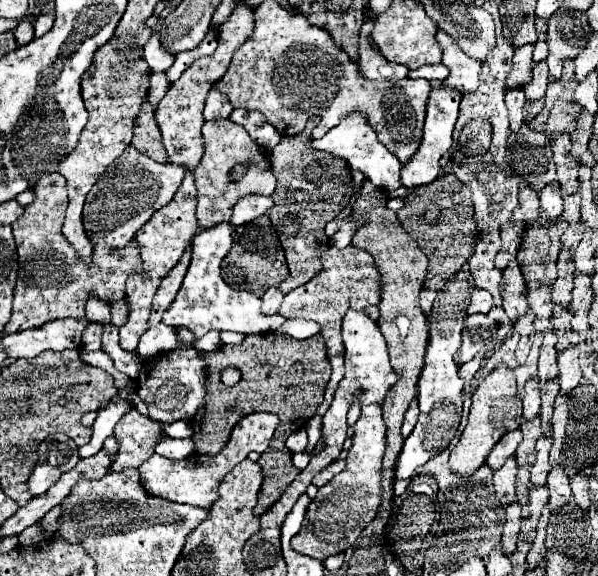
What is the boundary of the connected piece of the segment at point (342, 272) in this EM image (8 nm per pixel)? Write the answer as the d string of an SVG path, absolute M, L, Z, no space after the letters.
M331 245L331 249L327 249L327 253L323 257L323 271L313 281L287 293L285 301L279 309L279 315L283 315L285 319L303 317L303 319L313 319L321 325L319 337L327 343L327 353L329 353L329 361L333 367L331 381L327 383L327 391L325 391L325 401L317 409L317 415L321 415L321 417L327 413L329 405L333 403L337 385L343 379L341 321L343 321L345 311L347 309L365 309L365 307L380 303L380 273L374 266L373 257L365 249L357 249L353 245L349 245L345 249L337 249L335 245Z

